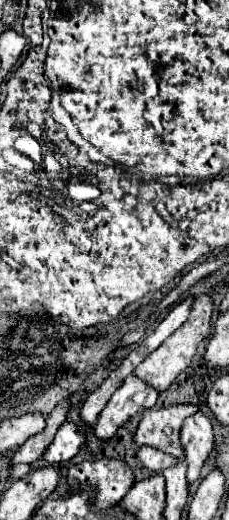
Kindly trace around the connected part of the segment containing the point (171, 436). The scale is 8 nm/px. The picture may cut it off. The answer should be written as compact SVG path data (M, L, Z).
M180 403L162 409L146 409L140 425L134 435L136 447L152 445L182 459L182 443L180 443L180 429L188 415L196 413L198 405L194 403Z

